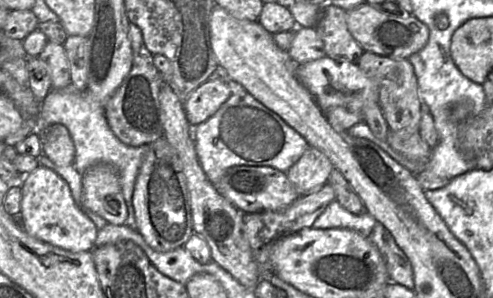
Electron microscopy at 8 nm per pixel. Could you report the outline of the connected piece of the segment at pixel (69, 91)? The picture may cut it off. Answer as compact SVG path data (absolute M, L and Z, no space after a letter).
M71 84L62 89L51 89L40 104L40 127L46 128L55 123L64 125L69 131L75 146L75 159L73 165L79 172L83 173L89 167L96 164L109 164L116 169L120 178L122 194L126 205L127 207L132 207L134 213L133 193L135 183L142 161L148 152L150 145L133 147L121 142L112 132L107 123L103 104L95 100L88 89L80 91L74 88Z

